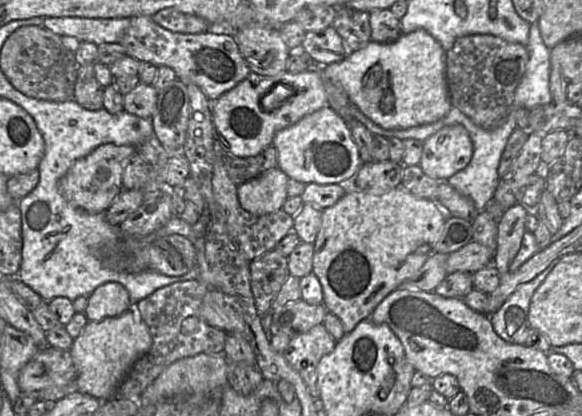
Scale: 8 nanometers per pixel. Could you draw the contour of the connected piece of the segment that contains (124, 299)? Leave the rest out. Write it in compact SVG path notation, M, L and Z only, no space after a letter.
M107 282L89 295L84 314L88 321L101 321L107 317L120 316L131 308L134 307L126 288L117 282Z

